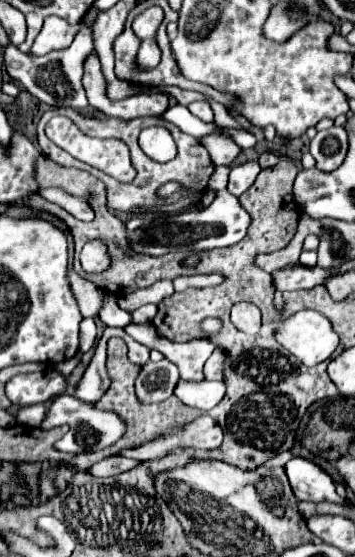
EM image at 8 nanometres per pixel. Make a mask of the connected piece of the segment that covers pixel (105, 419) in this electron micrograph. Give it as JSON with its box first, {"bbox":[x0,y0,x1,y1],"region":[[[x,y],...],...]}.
{"bbox":[40,393,124,453],"region":[[[62,393],[62,397],[56,397],[50,403],[50,407],[46,411],[46,421],[42,421],[40,429],[46,431],[46,429],[60,427],[64,423],[68,423],[78,433],[76,435],[76,453],[84,451],[84,443],[86,443],[86,451],[100,451],[100,449],[116,443],[124,435],[124,423],[116,413],[98,411],[90,403],[82,403],[74,395],[68,395],[68,393]]]}

